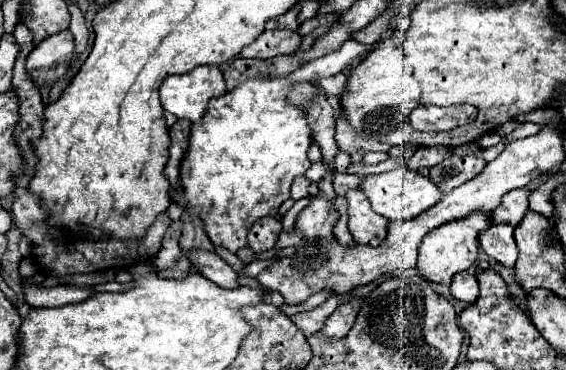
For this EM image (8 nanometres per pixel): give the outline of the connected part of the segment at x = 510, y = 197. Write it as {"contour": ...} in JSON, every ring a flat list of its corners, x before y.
{"contour":[[513,189,513,191,509,191,501,199,501,205,495,211,491,211,493,225,509,223,509,225,515,227,523,219,523,215,527,213,527,195,529,195,527,189]]}

